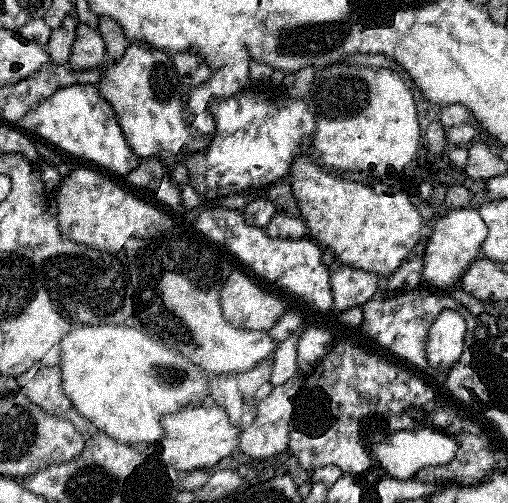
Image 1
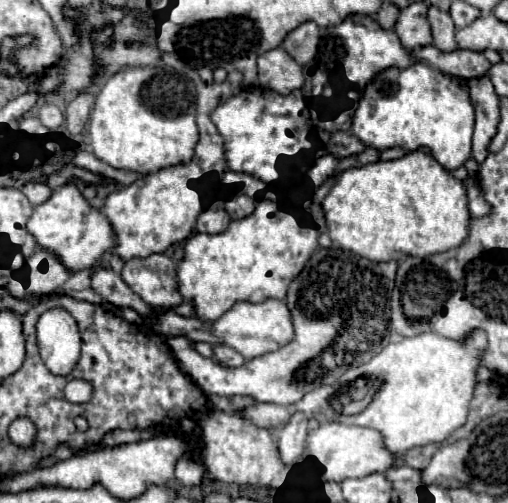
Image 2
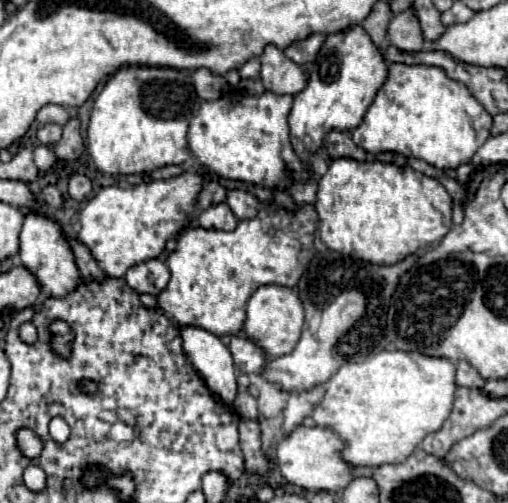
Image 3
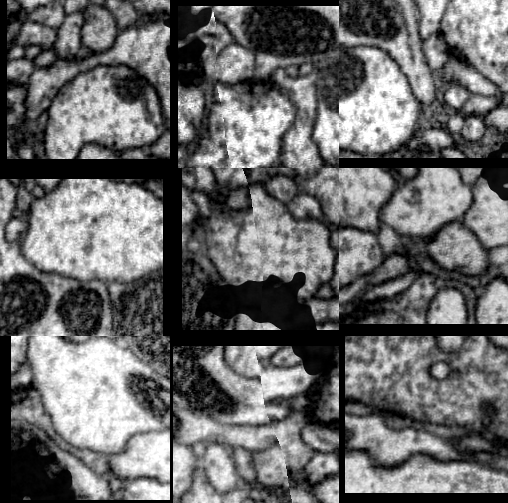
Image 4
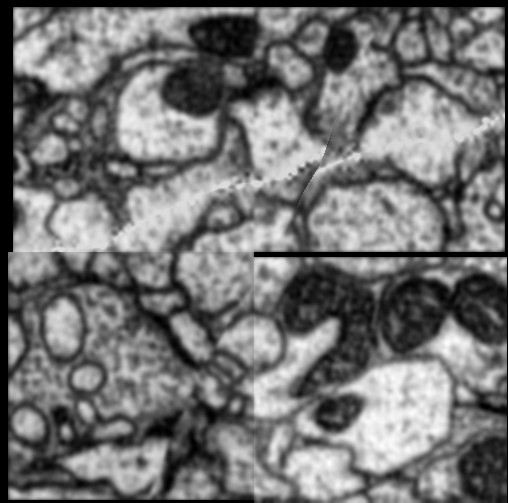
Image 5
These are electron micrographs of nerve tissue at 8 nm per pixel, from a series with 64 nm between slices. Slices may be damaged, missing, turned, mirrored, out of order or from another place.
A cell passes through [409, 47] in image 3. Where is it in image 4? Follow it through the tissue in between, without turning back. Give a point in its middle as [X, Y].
[100, 29]

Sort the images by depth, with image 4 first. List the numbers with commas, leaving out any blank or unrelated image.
4, 2, 5, 1, 3

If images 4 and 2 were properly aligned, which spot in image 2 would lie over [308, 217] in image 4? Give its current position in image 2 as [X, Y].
[209, 233]

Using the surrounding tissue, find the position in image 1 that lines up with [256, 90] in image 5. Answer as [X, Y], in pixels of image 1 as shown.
[260, 96]

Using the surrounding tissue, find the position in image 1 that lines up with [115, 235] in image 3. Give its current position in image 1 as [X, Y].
[388, 239]

